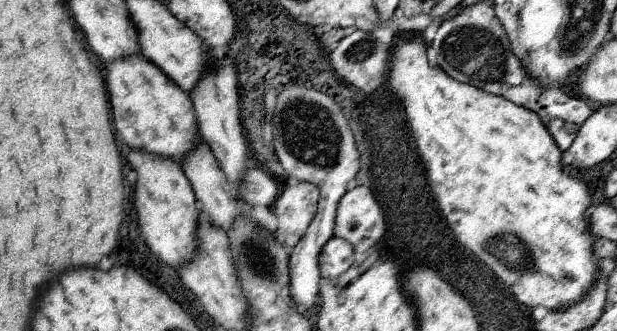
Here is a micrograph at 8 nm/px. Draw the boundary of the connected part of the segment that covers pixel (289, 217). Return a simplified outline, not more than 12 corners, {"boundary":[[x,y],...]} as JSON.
{"boundary":[[291,181],[269,207],[295,247],[317,213],[317,185]]}

